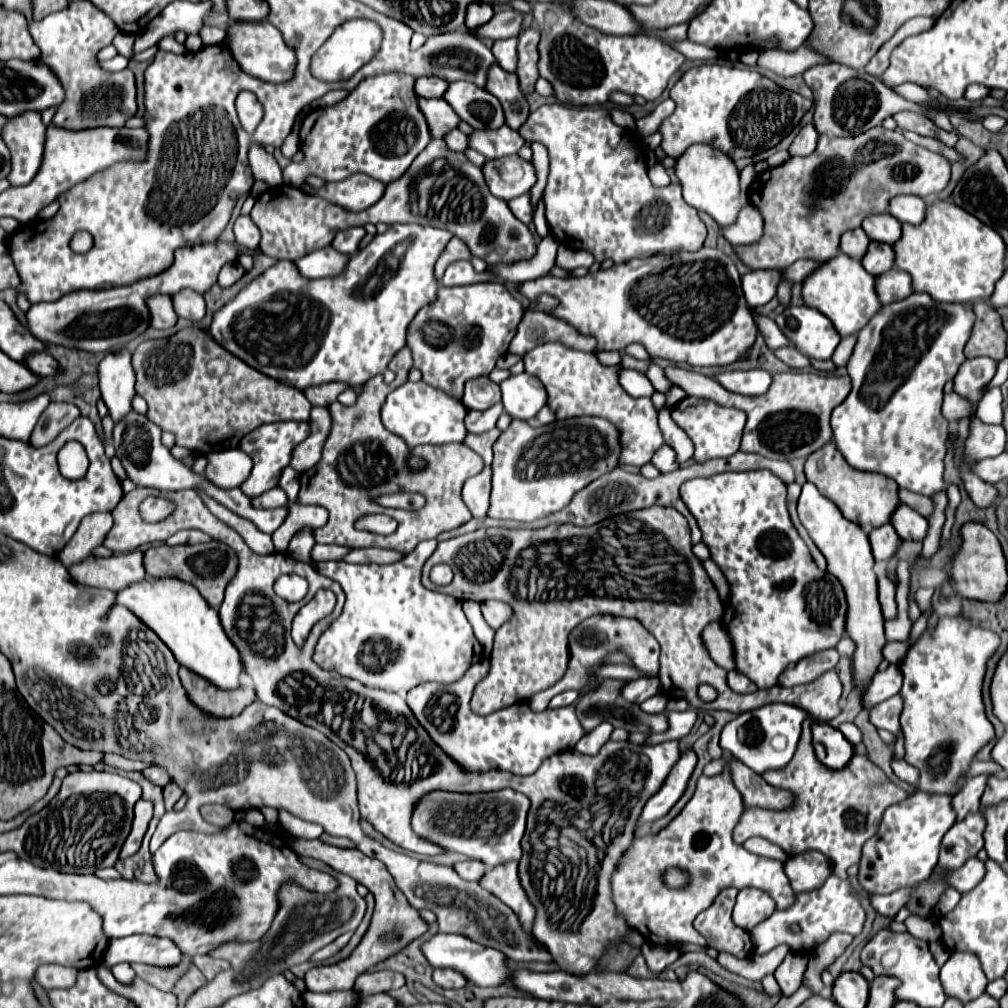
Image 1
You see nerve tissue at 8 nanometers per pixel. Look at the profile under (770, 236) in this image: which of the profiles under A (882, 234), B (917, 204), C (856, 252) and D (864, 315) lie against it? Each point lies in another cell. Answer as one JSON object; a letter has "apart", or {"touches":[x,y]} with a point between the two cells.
{"A":{"touches":[872,214]},"B":{"touches":[905,194]},"C":{"touches":[843,233]},"D":{"touches":[831,257]}}

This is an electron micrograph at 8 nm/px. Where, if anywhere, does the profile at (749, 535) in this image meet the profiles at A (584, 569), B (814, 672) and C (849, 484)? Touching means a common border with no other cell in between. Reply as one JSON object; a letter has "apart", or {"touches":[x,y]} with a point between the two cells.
{"A":{"touches":[767,688]},"B":{"touches":[804,657]},"C":"apart"}

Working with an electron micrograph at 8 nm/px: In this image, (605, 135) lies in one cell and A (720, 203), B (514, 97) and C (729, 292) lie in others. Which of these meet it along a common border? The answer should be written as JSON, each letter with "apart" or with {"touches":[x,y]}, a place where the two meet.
{"A":{"touches":[684,198]},"B":{"touches":[525,119]},"C":{"touches":[658,253]}}

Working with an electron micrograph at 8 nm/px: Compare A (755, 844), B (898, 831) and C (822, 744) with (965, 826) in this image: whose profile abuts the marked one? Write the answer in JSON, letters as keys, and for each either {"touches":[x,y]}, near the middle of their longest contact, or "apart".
{"A":"apart","B":{"touches":[942,840]},"C":"apart"}

